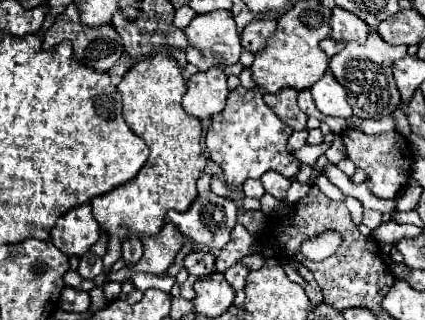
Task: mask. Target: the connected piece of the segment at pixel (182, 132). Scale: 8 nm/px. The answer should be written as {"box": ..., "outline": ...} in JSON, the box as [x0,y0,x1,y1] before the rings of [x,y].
{"box":[91,55,207,271],"outline":[[[151,55],[135,63],[117,85],[123,97],[123,119],[135,135],[149,147],[149,159],[131,183],[125,183],[91,201],[93,215],[107,233],[105,271],[121,259],[121,241],[129,235],[157,235],[165,225],[167,211],[185,211],[197,197],[197,179],[205,169],[207,157],[201,149],[201,123],[185,113],[181,101],[185,95],[185,77],[177,61],[169,55]]]}

